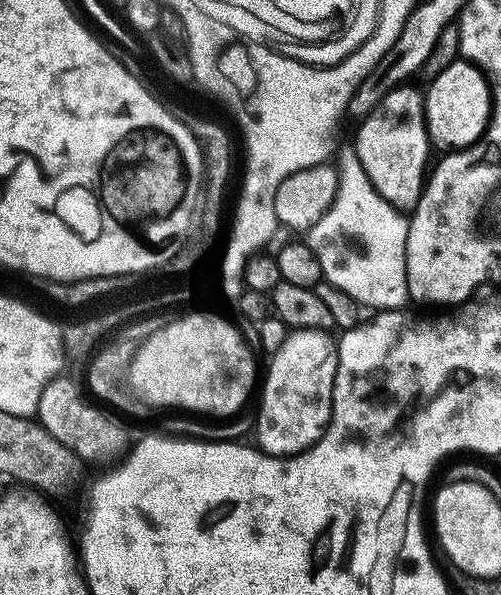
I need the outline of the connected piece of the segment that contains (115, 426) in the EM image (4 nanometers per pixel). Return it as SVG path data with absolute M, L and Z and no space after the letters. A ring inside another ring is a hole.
M54 379L42 390L38 409L38 421L41 426L89 465L108 464L116 459L119 461L129 447L127 430L111 416L111 411L105 410L91 399L84 400L85 393L82 388L80 393L80 388L74 381L64 379Z

